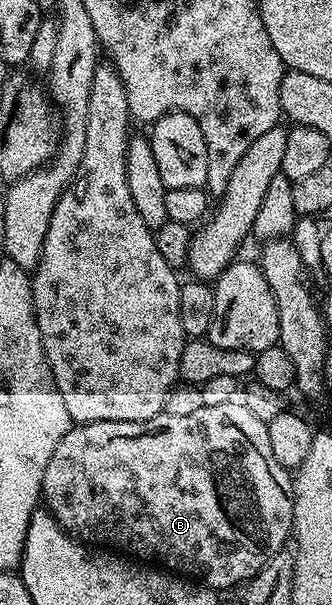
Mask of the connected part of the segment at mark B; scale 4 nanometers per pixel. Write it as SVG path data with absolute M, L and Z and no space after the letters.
M232 401L225 405L209 405L197 409L197 413L188 413L186 417L173 417L166 413L153 417L144 423L137 421L97 421L96 423L80 423L61 437L61 445L53 451L49 465L45 467L45 477L41 488L41 499L46 510L54 515L57 522L71 532L72 536L122 553L135 561L147 565L158 565L180 577L190 577L205 587L235 587L246 584L263 566L270 561L278 551L288 546L293 535L293 475L288 468L283 467L273 457L273 449L269 446L267 424L261 421L241 401Z

